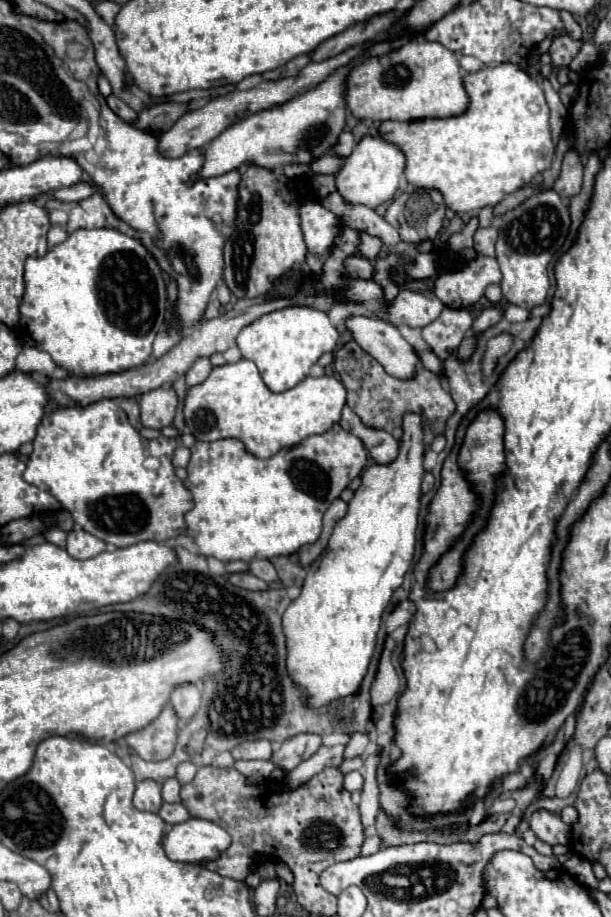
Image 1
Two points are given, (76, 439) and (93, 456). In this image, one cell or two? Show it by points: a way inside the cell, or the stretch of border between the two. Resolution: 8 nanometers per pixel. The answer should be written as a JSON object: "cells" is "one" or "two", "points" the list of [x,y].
{"cells":"one","points":[[88,449]]}

